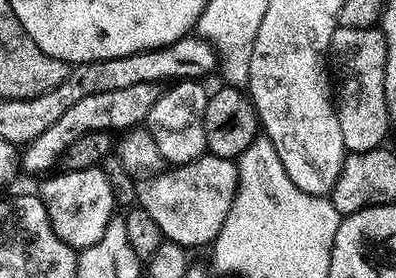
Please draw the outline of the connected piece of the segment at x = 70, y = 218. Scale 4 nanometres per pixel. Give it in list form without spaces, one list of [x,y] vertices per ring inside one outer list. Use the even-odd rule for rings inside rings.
[[[102,167],[72,172],[59,170],[48,175],[43,182],[37,189],[37,195],[43,201],[45,214],[49,214],[49,222],[57,238],[76,250],[93,246],[93,242],[101,242],[101,234],[105,234],[111,217],[117,212],[113,190],[109,190],[109,178],[105,178]]]

